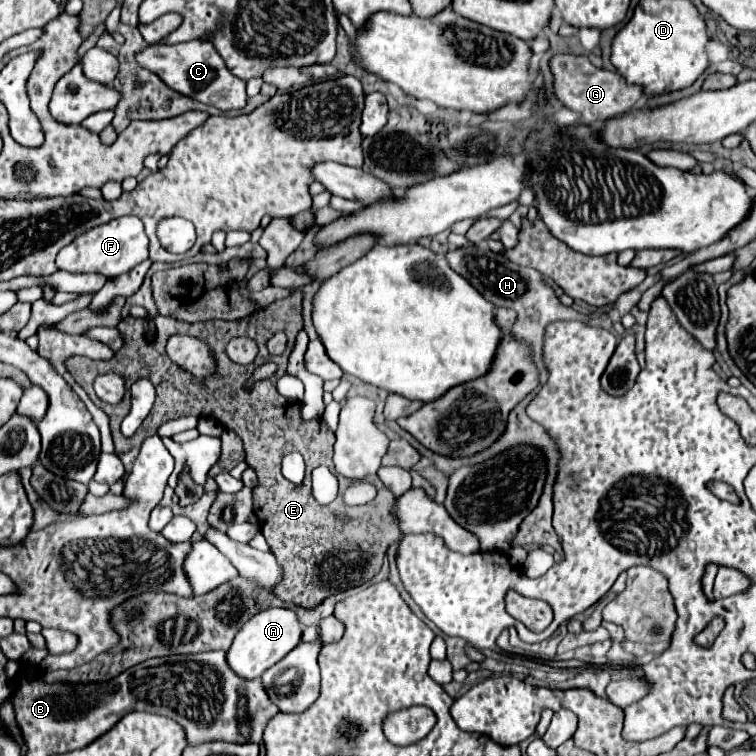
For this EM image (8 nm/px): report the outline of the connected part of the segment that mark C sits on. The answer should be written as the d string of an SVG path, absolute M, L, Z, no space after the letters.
M187 41L187 43L177 43L177 45L157 45L157 47L147 47L137 55L137 61L159 75L165 85L181 95L187 95L199 103L213 105L221 111L231 111L231 109L243 109L247 103L247 93L245 93L245 81L237 79L223 59L217 55L215 47L209 41Z

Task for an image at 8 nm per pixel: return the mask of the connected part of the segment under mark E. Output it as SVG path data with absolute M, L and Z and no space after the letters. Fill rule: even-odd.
M293 291L293 295L267 305L265 311L261 311L253 317L247 317L243 321L181 323L171 317L157 315L155 317L157 333L151 341L147 341L143 335L143 323L145 323L143 319L125 317L117 325L121 339L123 339L123 349L117 351L113 355L113 359L89 361L85 357L69 357L69 363L65 363L65 365L67 365L67 371L73 375L73 379L85 389L89 399L109 415L117 455L127 453L133 447L139 447L145 437L157 433L157 427L161 423L165 423L169 419L177 419L181 415L183 417L185 415L211 417L211 419L217 419L225 429L235 431L243 439L243 447L247 453L245 461L257 471L257 485L253 487L255 515L257 515L261 531L271 547L271 553L275 555L277 563L281 563L281 569L285 571L285 575L281 577L281 583L277 583L277 587L273 591L283 601L291 601L299 607L311 609L311 607L319 605L331 593L345 591L355 585L363 585L369 579L373 579L375 573L379 573L389 545L393 545L401 533L397 527L397 519L393 519L393 503L395 503L395 497L399 499L405 491L411 489L411 475L409 475L409 471L399 469L399 467L381 467L377 473L379 477L373 475L373 477L365 479L377 487L377 497L375 497L375 501L361 505L361 507L349 507L343 503L343 491L353 483L351 479L345 479L345 477L339 477L339 483L341 483L339 495L333 503L319 505L313 499L311 471L315 469L315 465L327 465L333 469L335 433L327 427L327 423L323 419L305 421L301 417L301 403L295 399L281 397L275 389L279 377L283 377L287 371L287 359L289 359L289 353L295 345L295 337L303 329L301 301L303 301L303 293ZM277 331L283 331L287 335L289 349L283 355L273 357L267 353L265 343ZM173 333L191 335L191 337L197 337L197 339L203 339L205 343L209 343L209 347L215 349L217 371L211 377L199 379L199 377L191 375L189 371L181 369L179 365L175 365L165 353L165 343ZM233 337L255 339L259 353L251 365L237 365L223 351L223 347ZM263 359L275 361L279 365L279 371L271 379L257 381L253 385L253 389L247 391L245 381L253 375L255 367L263 365ZM113 371L121 373L127 379L127 395L119 405L101 403L93 391L93 379L99 373L103 375L103 373L113 373ZM137 379L149 379L157 391L157 397L155 397L151 413L147 415L143 425L137 429L137 433L133 437L123 437L119 431L119 425L131 409L129 389ZM290 451L298 451L303 455L303 459L307 459L307 473L305 473L305 481L301 485L289 483L281 474L282 459ZM335 553L337 555L339 553L359 553L357 565L345 567L343 563L339 563L341 567L337 567L337 563L333 563Z

